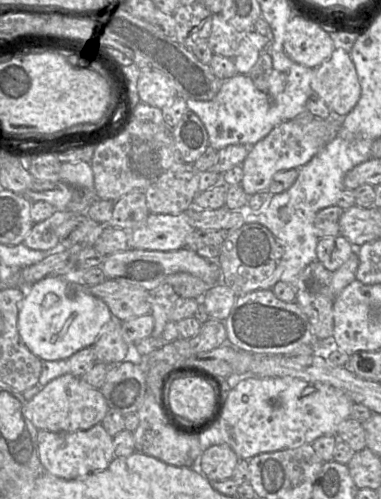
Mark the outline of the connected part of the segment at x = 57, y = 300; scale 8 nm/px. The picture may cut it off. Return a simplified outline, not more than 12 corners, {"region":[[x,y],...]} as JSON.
{"region":[[75,277],[25,288],[18,332],[42,361],[92,347],[112,318]]}

